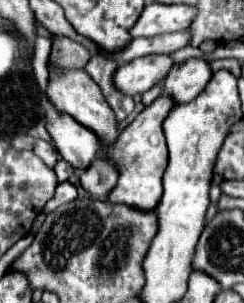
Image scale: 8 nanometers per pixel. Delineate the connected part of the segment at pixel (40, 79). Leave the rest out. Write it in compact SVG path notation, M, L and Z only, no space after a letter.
M37 36L32 60L32 70L41 92L45 95L49 79L47 62L51 46L52 43L48 38Z

